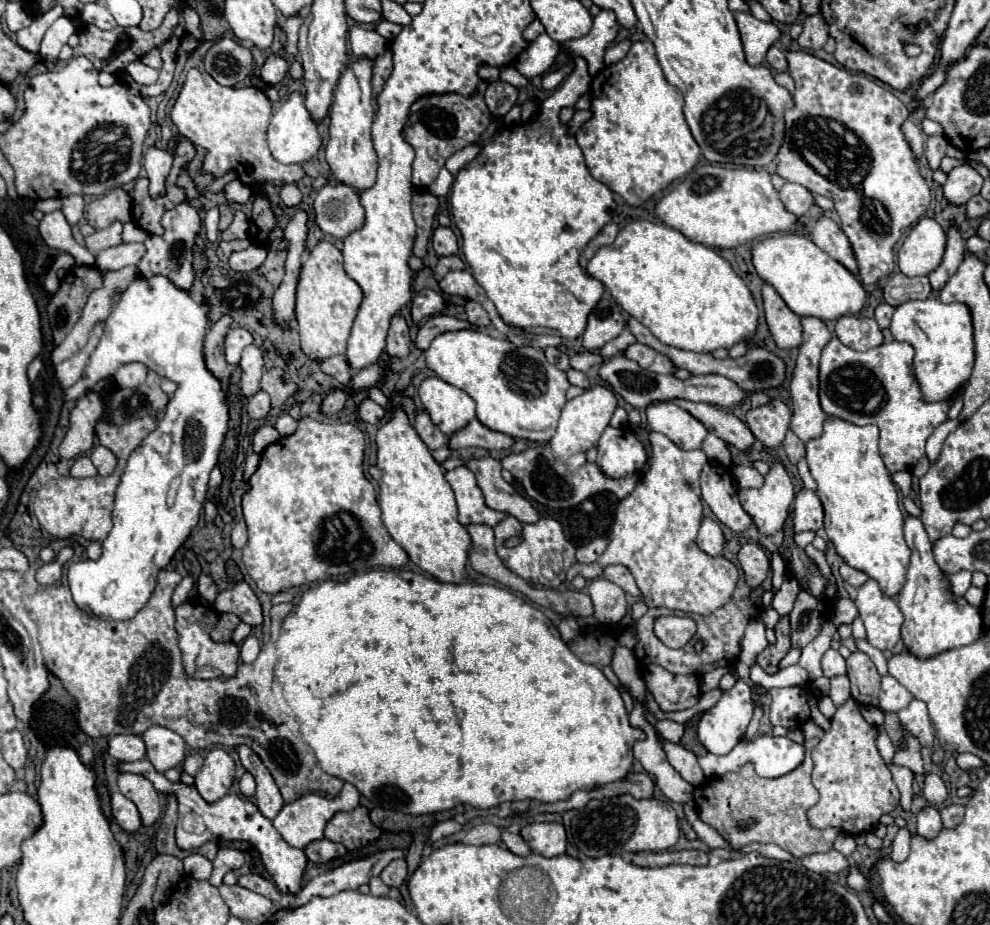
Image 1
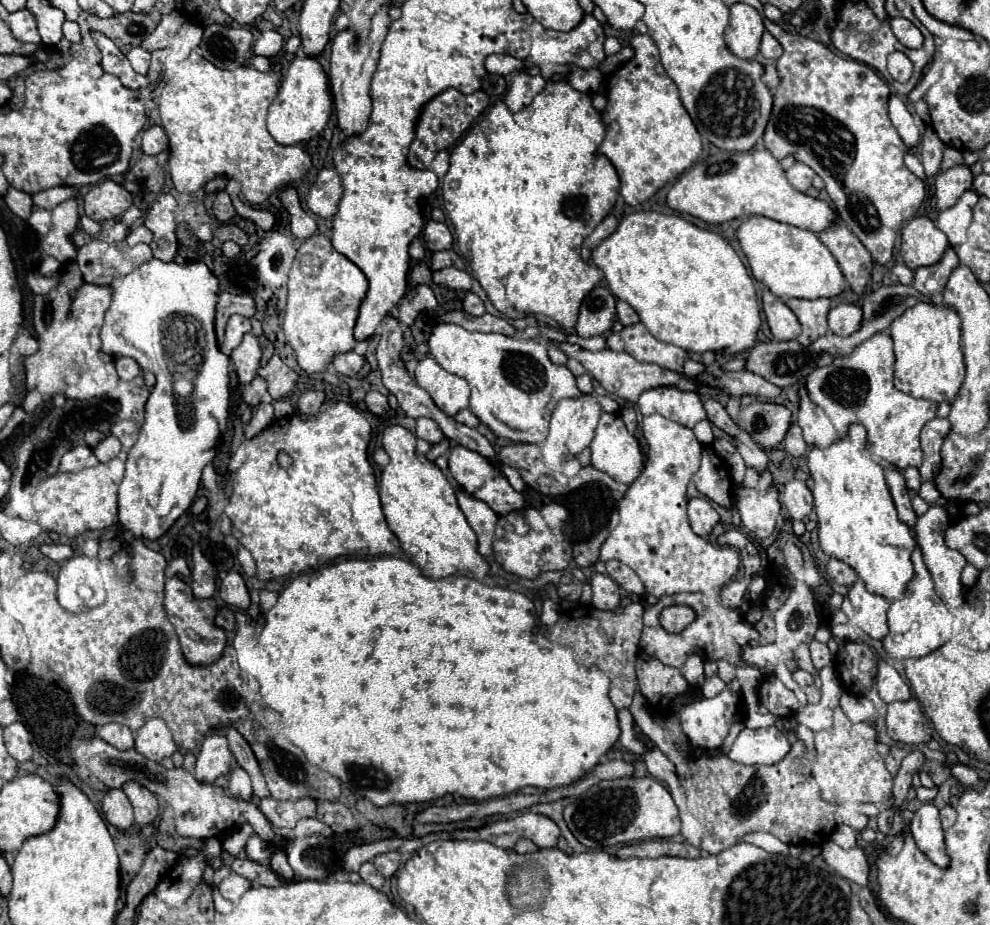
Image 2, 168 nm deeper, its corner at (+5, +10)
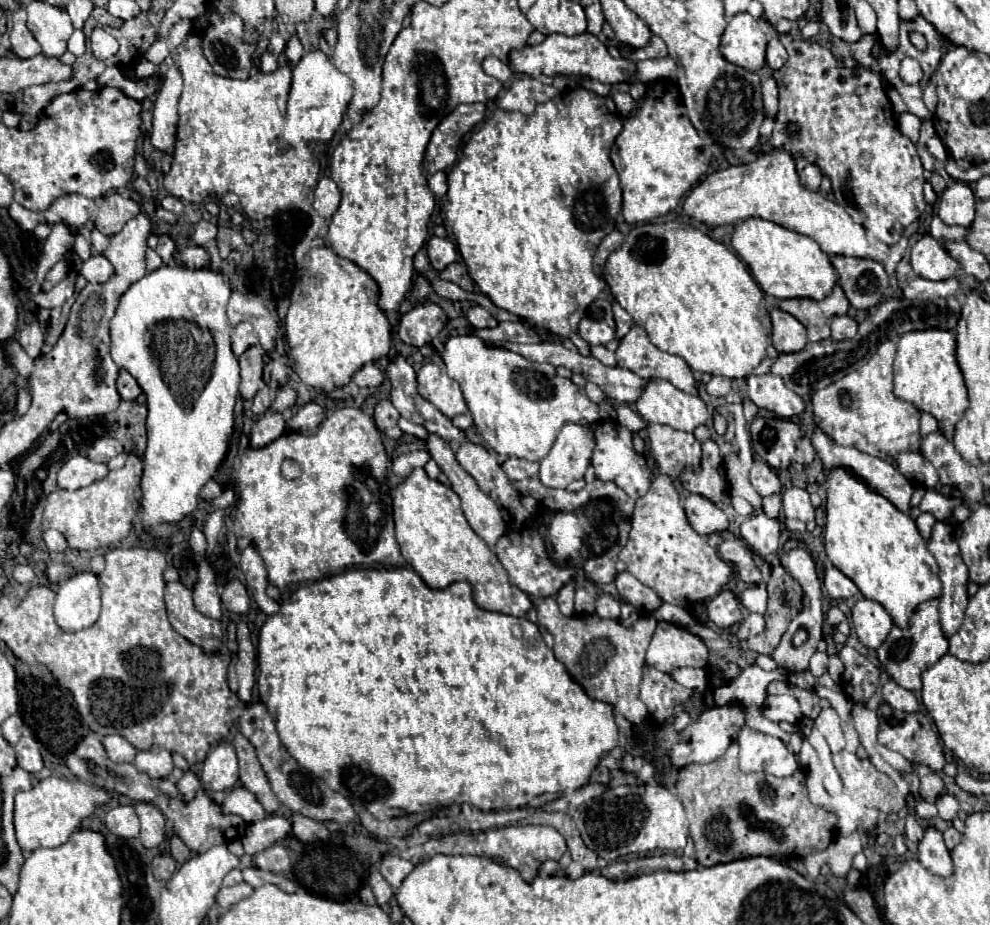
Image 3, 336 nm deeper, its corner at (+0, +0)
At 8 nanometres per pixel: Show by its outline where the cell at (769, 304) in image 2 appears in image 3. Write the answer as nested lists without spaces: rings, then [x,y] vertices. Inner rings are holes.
[[[773,309],[771,311],[771,325],[773,325],[771,341],[779,353],[795,353],[807,345],[805,329],[789,313],[785,313],[781,309]]]

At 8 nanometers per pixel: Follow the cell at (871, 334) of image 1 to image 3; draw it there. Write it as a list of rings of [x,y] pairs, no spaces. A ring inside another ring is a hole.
[[[847,315],[833,317],[833,321],[831,321],[831,339],[833,341],[853,339],[855,335],[857,335],[857,321],[849,319]]]

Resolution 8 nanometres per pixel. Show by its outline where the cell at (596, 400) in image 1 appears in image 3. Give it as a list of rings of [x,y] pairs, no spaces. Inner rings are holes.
[[[567,423],[557,435],[549,455],[539,463],[539,481],[551,489],[567,489],[569,483],[583,479],[595,439],[591,427]]]

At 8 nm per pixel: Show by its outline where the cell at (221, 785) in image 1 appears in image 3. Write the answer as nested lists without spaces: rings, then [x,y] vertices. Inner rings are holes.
[[[219,743],[209,751],[203,763],[201,783],[203,783],[203,789],[207,791],[227,791],[239,783],[233,745]]]

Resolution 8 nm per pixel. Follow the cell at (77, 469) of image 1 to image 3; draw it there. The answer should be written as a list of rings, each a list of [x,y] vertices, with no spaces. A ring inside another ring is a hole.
[[[73,455],[57,473],[57,485],[59,489],[75,491],[81,487],[87,487],[89,483],[95,483],[97,479],[103,479],[109,473],[107,465],[93,463],[83,455]]]

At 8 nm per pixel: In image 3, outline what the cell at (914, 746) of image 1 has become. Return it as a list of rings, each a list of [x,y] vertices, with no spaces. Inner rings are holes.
[[[939,795],[935,801],[935,807],[937,807],[937,817],[941,817],[943,821],[951,821],[955,819],[957,815],[957,809],[959,809],[959,803],[957,803],[957,797],[955,795]]]

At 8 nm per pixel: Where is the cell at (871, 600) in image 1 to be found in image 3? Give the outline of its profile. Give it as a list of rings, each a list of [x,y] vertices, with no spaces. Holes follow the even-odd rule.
[[[859,599],[851,609],[853,631],[863,647],[879,649],[885,641],[889,629],[893,627],[891,617],[883,611],[883,607],[869,599]]]

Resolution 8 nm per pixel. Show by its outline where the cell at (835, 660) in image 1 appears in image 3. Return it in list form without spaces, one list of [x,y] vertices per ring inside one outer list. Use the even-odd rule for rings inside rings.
[[[813,653],[811,657],[811,663],[809,663],[809,671],[815,675],[815,677],[821,677],[825,673],[825,665],[827,665],[827,655],[825,653]]]

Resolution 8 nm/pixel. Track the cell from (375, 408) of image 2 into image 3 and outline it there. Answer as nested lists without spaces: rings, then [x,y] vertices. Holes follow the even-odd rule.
[[[379,401],[375,407],[375,425],[381,433],[385,433],[391,439],[399,439],[401,437],[401,429],[397,427],[399,421],[399,411],[391,405],[391,401]]]

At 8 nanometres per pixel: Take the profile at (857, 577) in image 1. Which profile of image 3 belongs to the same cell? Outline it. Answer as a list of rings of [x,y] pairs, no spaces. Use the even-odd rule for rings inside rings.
[[[827,569],[825,573],[825,579],[823,579],[823,585],[829,593],[831,599],[849,599],[853,595],[857,595],[857,587],[853,581],[849,581],[847,577],[843,577],[837,569]]]

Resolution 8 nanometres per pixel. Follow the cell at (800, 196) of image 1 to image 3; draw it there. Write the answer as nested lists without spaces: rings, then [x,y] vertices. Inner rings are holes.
[[[805,165],[805,169],[799,173],[801,183],[811,189],[811,191],[819,191],[819,183],[821,183],[821,171],[817,165]]]

